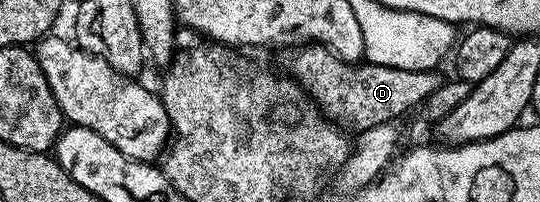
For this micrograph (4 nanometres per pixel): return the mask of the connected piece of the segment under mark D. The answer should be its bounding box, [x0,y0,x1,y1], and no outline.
[282,43,444,131]

